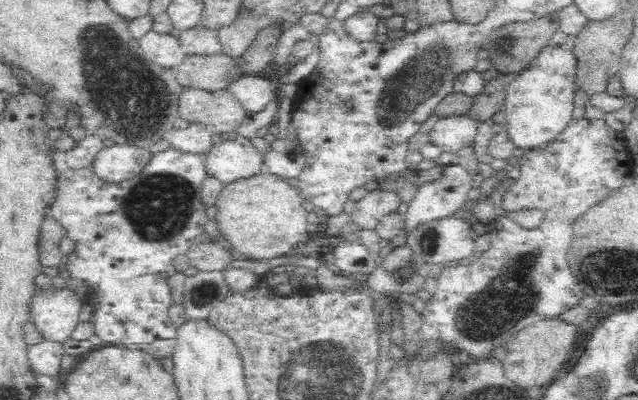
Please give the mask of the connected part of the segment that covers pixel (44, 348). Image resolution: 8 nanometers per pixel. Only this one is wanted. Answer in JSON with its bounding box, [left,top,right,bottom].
[26,340,64,376]

